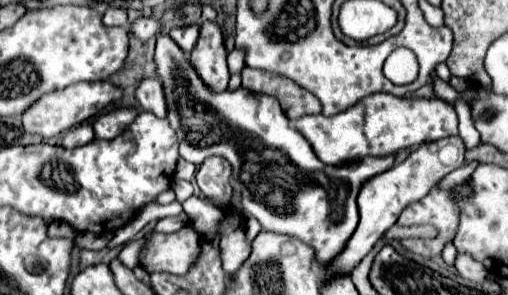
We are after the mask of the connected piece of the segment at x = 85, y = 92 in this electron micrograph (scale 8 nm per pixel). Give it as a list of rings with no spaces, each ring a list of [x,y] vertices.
[[[80,82],[80,84],[72,84],[72,86],[64,88],[64,90],[54,90],[54,92],[44,94],[42,98],[38,98],[22,114],[22,128],[28,134],[54,138],[54,136],[74,128],[76,124],[82,124],[82,122],[90,120],[92,116],[102,112],[110,102],[118,100],[120,96],[122,96],[122,90],[114,88],[110,82]]]

